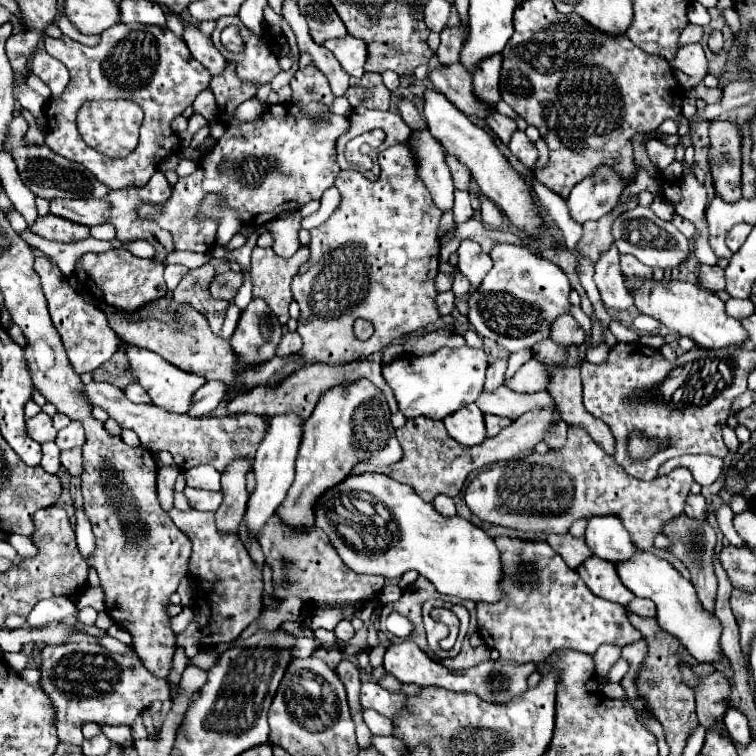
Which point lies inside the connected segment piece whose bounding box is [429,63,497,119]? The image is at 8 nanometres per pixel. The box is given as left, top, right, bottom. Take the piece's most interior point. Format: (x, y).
(455, 82)

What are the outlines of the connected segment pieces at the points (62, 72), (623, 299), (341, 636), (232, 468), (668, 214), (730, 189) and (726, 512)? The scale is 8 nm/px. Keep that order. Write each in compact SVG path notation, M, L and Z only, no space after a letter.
M37 49L33 53L31 73L49 85L53 97L59 97L71 79L67 67L61 61L57 61L55 57L51 57L49 53L45 53L45 49Z
M611 245L605 253L601 253L595 265L595 283L607 307L621 311L633 305L633 297L623 285L623 273L619 267L619 251L615 245Z
M341 621L341 623L335 627L335 635L337 635L339 641L349 641L349 639L355 635L355 631L353 631L353 627L351 627L349 621Z
M239 457L231 461L221 477L221 491L223 491L223 503L215 511L217 527L221 531L237 531L243 515L245 505L249 499L249 493L245 489L245 475L251 471L253 463L247 457Z
M657 195L651 209L659 219L665 219L665 221L671 221L675 217L675 207L669 205L669 201L665 201L665 197L661 197L661 195Z
M713 121L709 123L709 165L717 195L727 201L741 199L741 131L735 121Z
M721 505L717 511L715 511L715 517L717 517L717 523L719 523L719 529L721 529L721 533L729 539L729 543L733 543L733 545L743 545L743 541L741 541L741 537L737 535L737 531L735 531L735 527L733 527L733 511L731 511L731 507L729 505Z

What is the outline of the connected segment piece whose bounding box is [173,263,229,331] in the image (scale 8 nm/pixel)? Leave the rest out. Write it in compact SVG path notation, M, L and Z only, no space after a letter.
M207 263L201 269L189 271L183 281L173 291L173 298L177 303L193 305L199 313L203 313L213 331L219 331L225 319L225 311L229 307L227 301L217 301L209 293L209 283L215 277L215 269Z

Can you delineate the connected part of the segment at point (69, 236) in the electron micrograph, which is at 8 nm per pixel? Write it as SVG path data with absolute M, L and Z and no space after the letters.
M45 215L37 217L37 221L29 227L35 235L49 239L49 241L61 241L61 243L71 243L71 241L81 241L89 237L89 227L77 225L71 221L65 221L55 215Z

